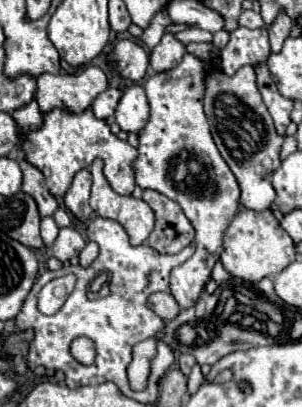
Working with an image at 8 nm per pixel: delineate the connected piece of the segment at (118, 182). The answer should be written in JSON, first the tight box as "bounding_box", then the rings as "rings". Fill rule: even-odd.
{"bounding_box":[23,109,135,197],"rings":[[[53,109],[51,113],[43,115],[43,127],[35,129],[35,131],[29,131],[25,135],[25,143],[23,143],[23,155],[25,159],[39,167],[47,179],[47,189],[55,195],[55,197],[63,197],[73,181],[73,175],[79,171],[79,169],[85,169],[93,163],[93,159],[103,159],[103,175],[105,179],[109,181],[111,189],[117,191],[119,195],[131,195],[133,189],[135,189],[135,171],[131,169],[131,161],[135,161],[135,147],[131,147],[127,141],[119,139],[117,135],[111,133],[109,125],[103,121],[103,119],[97,119],[93,115],[91,109],[85,109],[81,113],[73,113],[69,109]]]}

